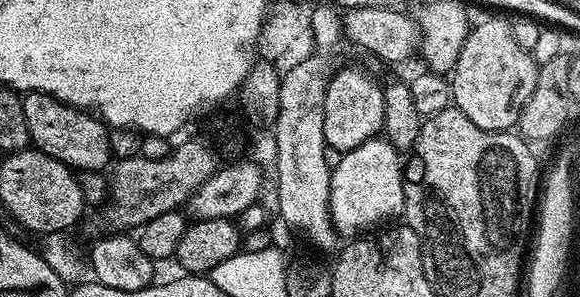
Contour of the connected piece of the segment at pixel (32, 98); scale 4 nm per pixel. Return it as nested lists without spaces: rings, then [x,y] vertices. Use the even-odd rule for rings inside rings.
[[[41,92],[25,93],[23,99],[28,136],[35,149],[77,171],[103,171],[104,165],[113,161],[109,127],[95,113]]]

